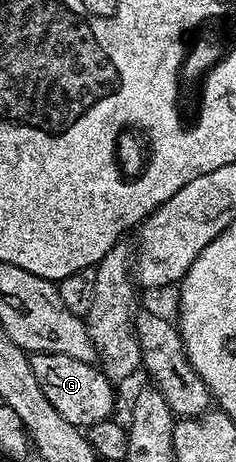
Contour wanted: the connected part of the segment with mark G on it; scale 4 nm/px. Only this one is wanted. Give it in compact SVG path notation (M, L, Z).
M53 353L31 354L32 366L34 367L34 379L38 379L38 387L46 399L66 423L74 423L81 427L91 427L109 420L117 408L117 390L113 382L93 362L74 359L70 355L54 355Z

